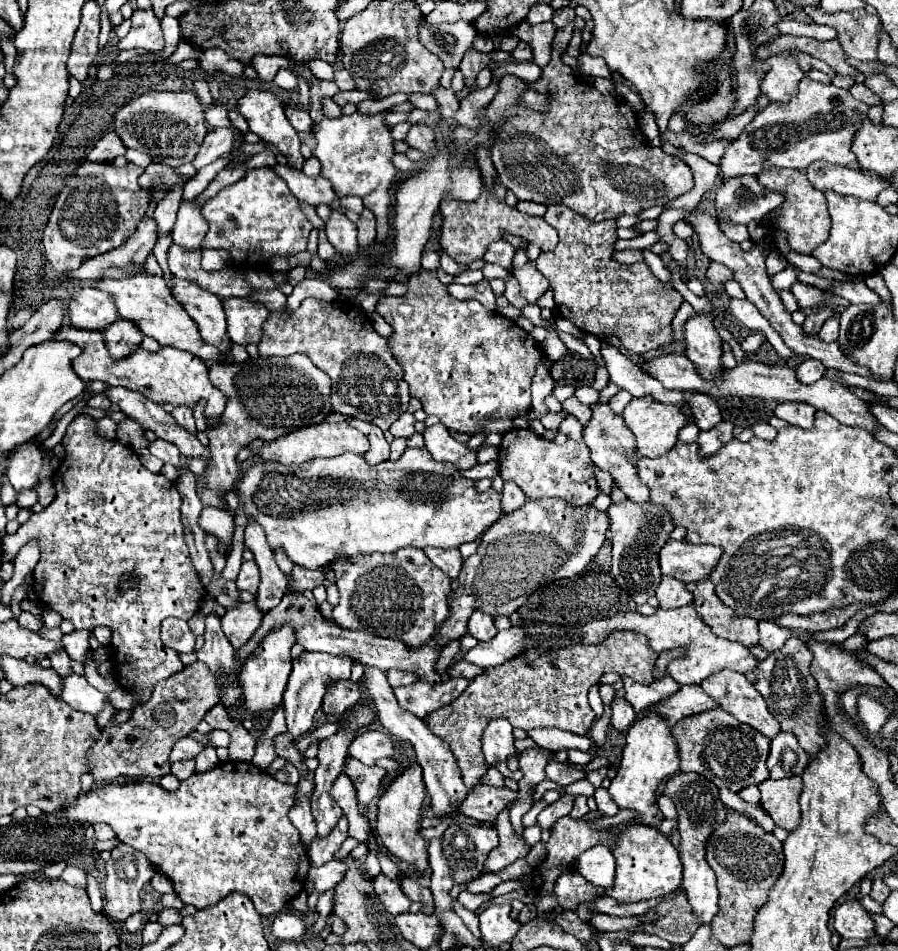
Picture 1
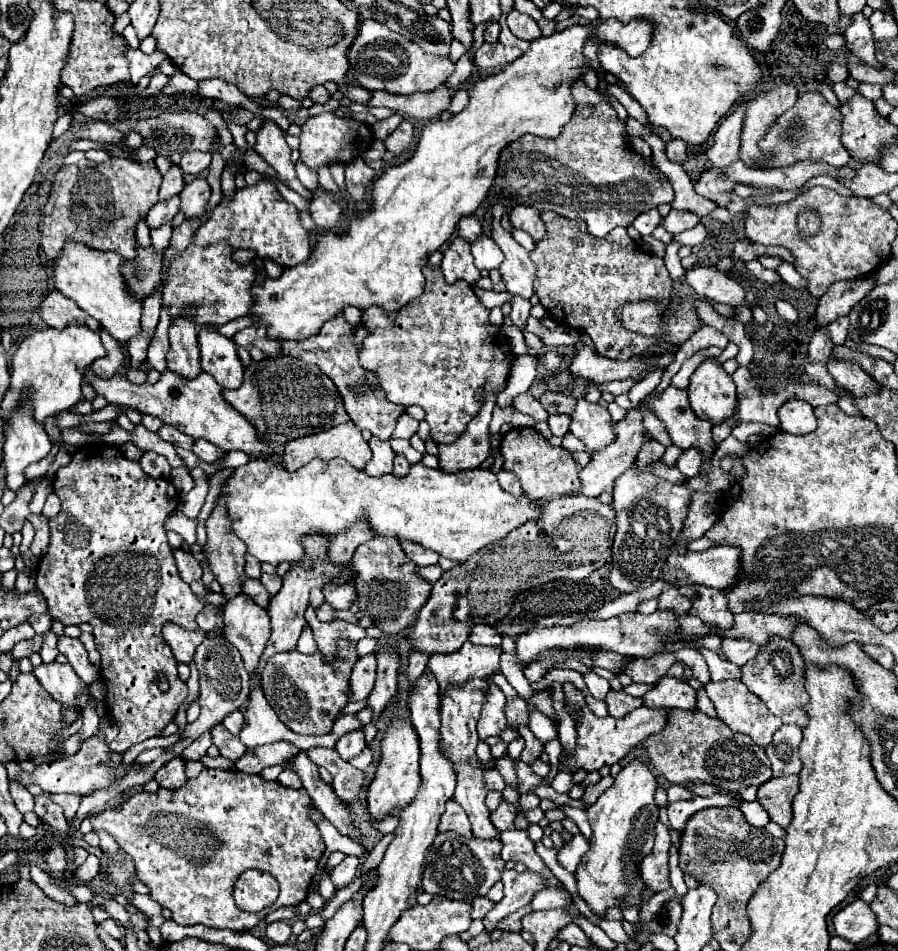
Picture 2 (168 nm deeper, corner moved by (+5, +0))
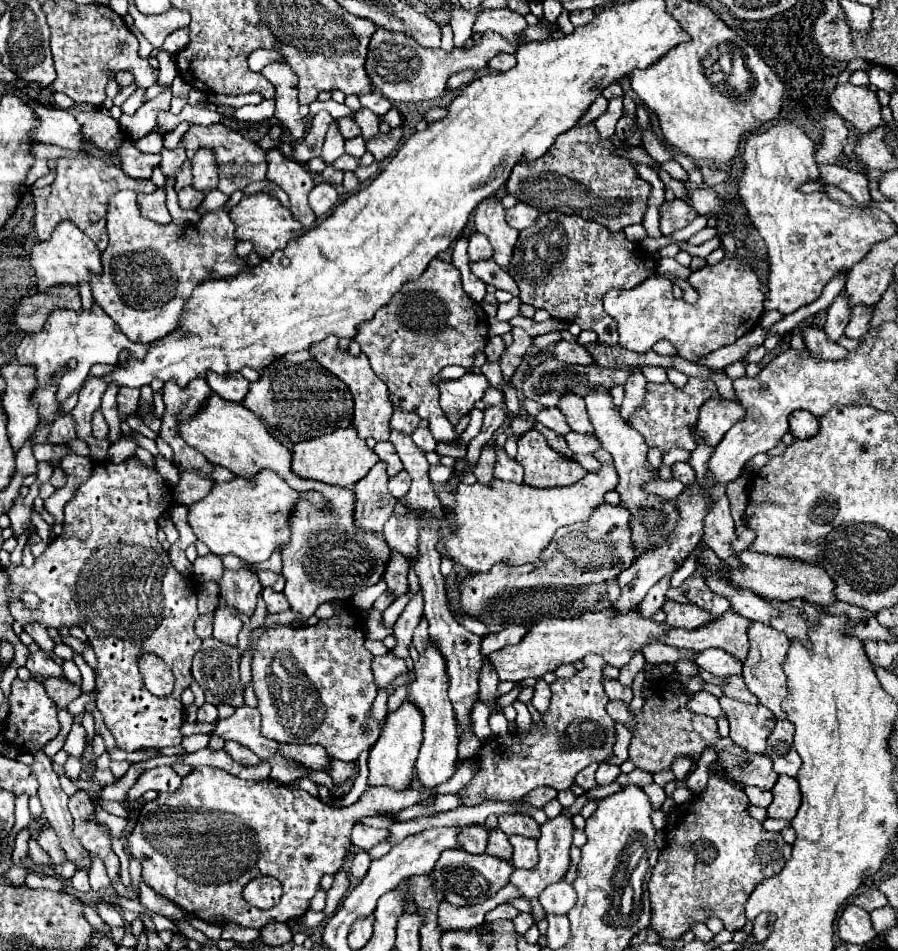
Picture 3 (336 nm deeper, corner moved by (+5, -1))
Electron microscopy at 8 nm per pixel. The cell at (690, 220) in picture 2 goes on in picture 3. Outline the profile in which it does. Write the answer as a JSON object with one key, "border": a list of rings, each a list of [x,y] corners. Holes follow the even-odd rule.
{"border":[[[672,200],[660,206],[660,230],[664,236],[688,226],[694,218],[696,212],[684,200]]]}

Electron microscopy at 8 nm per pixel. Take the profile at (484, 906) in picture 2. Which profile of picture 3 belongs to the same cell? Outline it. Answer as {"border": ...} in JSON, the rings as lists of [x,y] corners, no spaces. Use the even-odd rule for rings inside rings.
{"border":[[[502,904],[502,906],[498,906],[498,908],[494,908],[492,912],[488,912],[488,916],[486,916],[486,920],[498,920],[498,918],[516,918],[520,912],[514,908],[514,906],[510,906],[510,904]]]}

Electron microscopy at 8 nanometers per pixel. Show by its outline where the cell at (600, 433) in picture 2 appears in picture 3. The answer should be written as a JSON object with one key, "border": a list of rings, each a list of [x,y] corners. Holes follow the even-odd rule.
{"border":[[[568,392],[560,398],[556,408],[566,416],[566,422],[570,424],[570,428],[574,432],[584,432],[584,434],[592,432],[592,424],[588,420],[588,412],[584,408],[584,398],[582,396],[578,396],[574,392]]]}

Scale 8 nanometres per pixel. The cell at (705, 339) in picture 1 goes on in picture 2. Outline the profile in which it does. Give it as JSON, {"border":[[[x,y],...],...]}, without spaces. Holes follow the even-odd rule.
{"border":[[[706,357],[696,367],[690,377],[688,395],[694,413],[704,421],[720,423],[734,415],[736,385],[716,357]]]}

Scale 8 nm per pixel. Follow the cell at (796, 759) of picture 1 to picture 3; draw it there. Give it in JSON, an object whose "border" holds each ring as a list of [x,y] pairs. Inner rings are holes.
{"border":[[[778,720],[772,734],[768,736],[766,754],[774,762],[776,774],[796,776],[796,772],[800,768],[800,756],[794,750],[792,736],[794,736],[794,724],[788,720]]]}

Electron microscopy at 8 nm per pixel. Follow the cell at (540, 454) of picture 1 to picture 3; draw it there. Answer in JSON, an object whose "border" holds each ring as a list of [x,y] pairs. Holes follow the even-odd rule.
{"border":[[[536,428],[518,438],[516,462],[524,468],[524,482],[534,488],[572,486],[588,474],[578,462],[552,450]]]}

